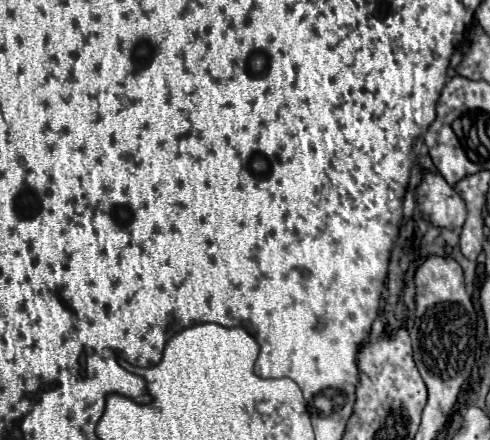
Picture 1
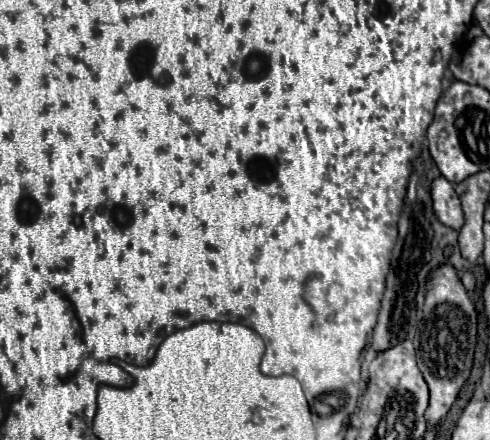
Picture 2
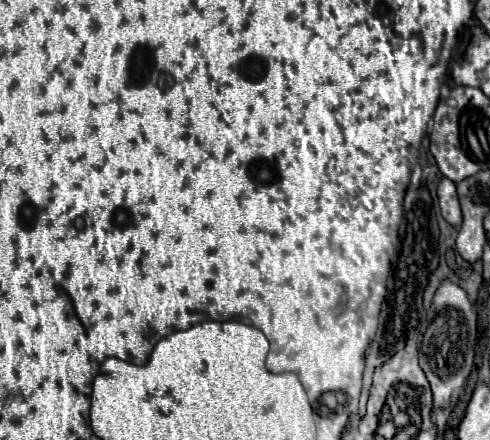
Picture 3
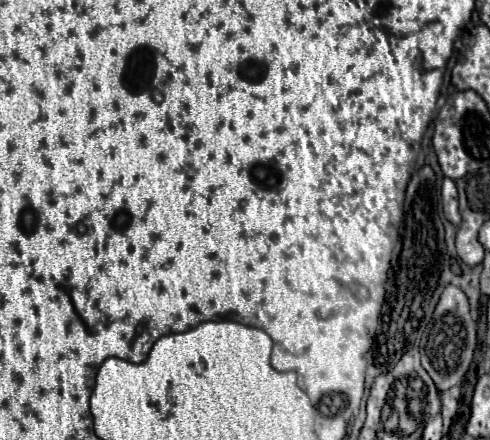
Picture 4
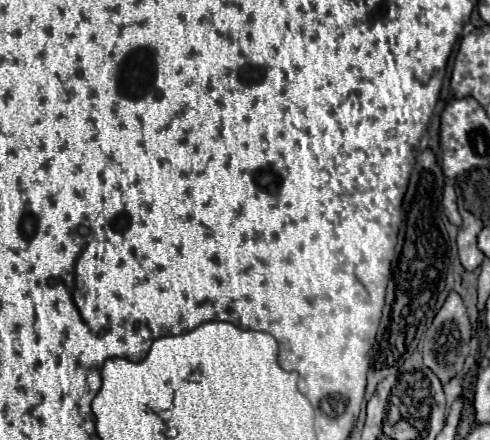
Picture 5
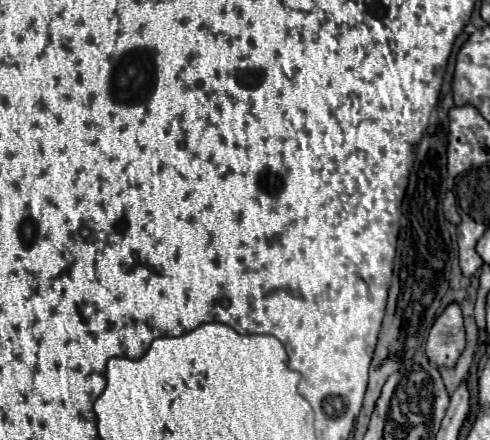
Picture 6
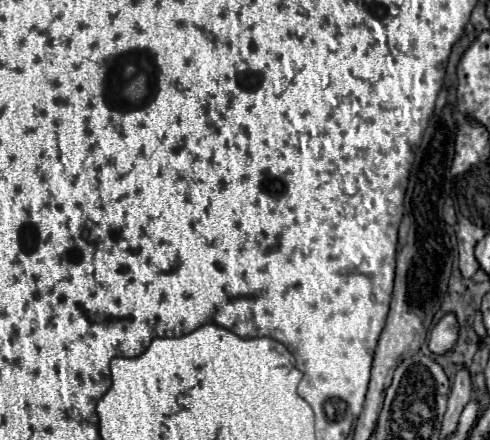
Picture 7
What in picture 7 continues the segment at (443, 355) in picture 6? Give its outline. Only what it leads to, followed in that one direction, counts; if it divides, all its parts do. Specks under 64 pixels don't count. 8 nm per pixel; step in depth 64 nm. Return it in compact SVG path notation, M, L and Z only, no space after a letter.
M446 314L430 332L430 350L434 354L444 354L454 348L458 338L458 324L454 314Z

